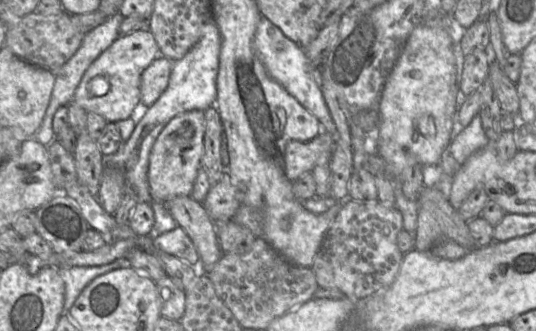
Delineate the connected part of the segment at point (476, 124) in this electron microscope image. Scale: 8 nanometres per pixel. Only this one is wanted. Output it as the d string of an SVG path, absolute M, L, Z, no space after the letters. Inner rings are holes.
M478 113L454 140L450 139L448 151L456 162L462 165L469 156L491 143L485 135Z

